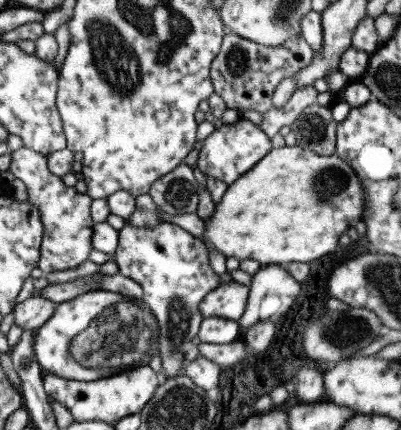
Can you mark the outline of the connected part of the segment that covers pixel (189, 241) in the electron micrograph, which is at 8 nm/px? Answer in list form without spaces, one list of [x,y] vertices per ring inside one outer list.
[[[161,221],[154,227],[134,227],[124,222],[118,230],[118,239],[113,261],[116,263],[120,275],[138,283],[142,288],[142,301],[156,320],[158,325],[158,352],[162,366],[162,377],[160,382],[164,382],[169,377],[178,376],[178,371],[182,367],[184,353],[192,345],[190,339],[197,335],[197,331],[202,321],[198,312],[198,305],[204,296],[218,287],[220,275],[215,274],[208,263],[208,253],[204,243],[186,232],[174,223]]]

